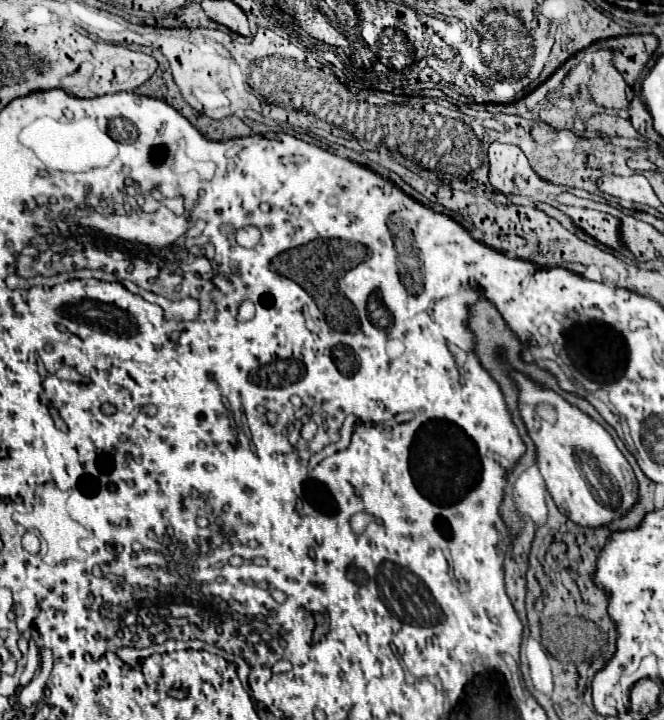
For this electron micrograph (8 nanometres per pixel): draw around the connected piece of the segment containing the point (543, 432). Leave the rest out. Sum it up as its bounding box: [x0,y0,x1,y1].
[512,374,638,528]

